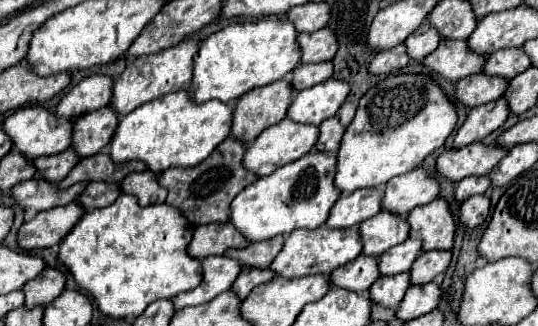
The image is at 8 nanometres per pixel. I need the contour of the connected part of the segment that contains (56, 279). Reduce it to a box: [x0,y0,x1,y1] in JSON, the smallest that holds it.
[22,267,66,309]

